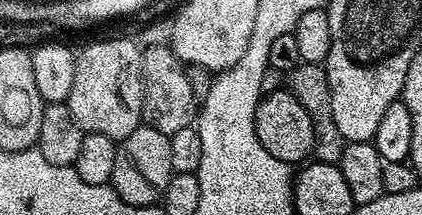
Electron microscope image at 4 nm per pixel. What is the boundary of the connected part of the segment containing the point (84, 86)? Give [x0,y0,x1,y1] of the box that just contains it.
[65,38,143,144]

